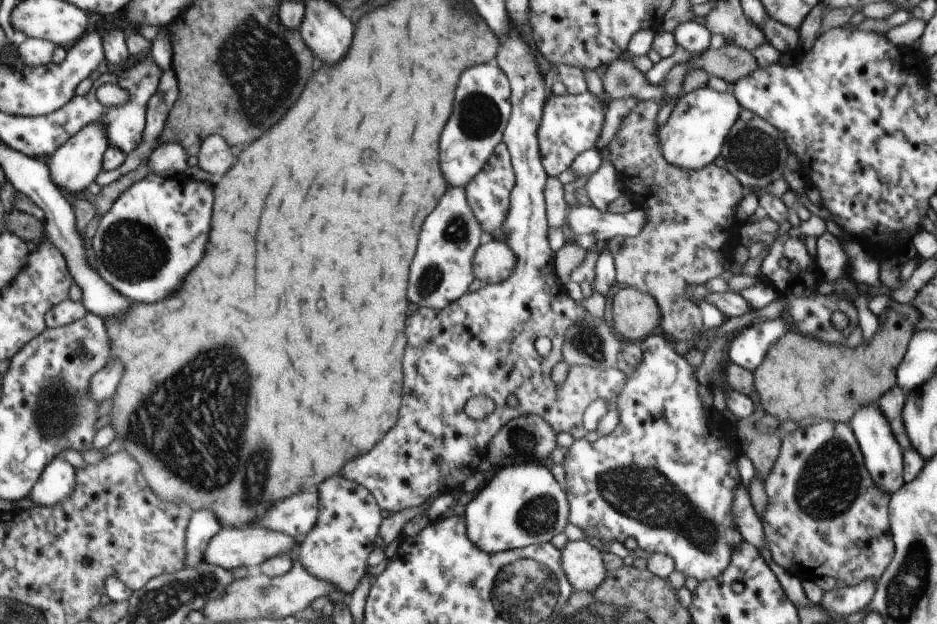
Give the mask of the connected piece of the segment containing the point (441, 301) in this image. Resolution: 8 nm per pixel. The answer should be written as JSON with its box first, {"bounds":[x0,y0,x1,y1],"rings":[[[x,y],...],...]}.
{"bounds":[408,187,484,310],"rings":[[[464,187],[448,188],[434,212],[428,216],[428,220],[424,220],[418,250],[410,264],[408,300],[416,306],[443,310],[467,294],[470,284],[475,280],[474,256],[484,240],[480,224],[466,202]]]}

